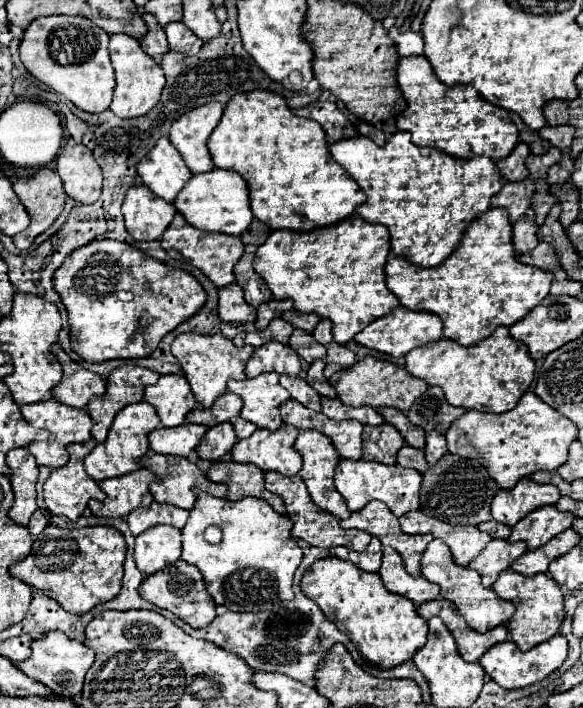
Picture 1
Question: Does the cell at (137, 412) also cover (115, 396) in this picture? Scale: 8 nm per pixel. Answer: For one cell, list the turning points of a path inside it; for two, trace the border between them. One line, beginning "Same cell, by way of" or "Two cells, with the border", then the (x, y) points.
Two cells, with the border (95, 444), (106, 441), (114, 419), (124, 407), (144, 400)

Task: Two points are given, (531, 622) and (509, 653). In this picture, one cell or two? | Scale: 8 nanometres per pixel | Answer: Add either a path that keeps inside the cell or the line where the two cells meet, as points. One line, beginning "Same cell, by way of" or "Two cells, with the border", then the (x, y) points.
Two cells, with the border (510, 639), (522, 651), (529, 651), (532, 647), (548, 641), (548, 639), (551, 639), (560, 632)

